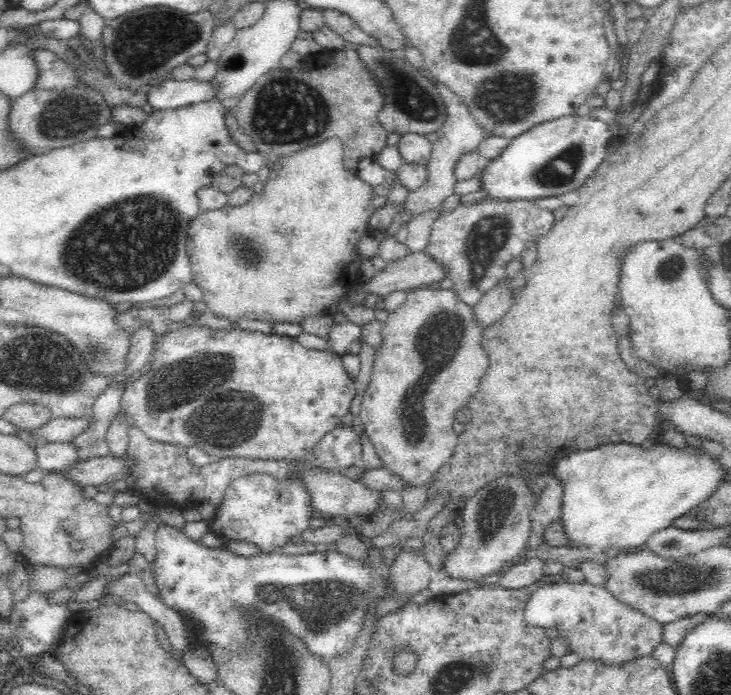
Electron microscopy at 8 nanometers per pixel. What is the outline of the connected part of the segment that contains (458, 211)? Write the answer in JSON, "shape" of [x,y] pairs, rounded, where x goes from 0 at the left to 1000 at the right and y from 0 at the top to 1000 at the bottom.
{"shape":[[[668,286],[663,289],[659,289],[658,292],[654,291],[651,294],[629,294],[628,296],[624,296],[624,299],[613,304],[606,304],[605,308],[602,308],[602,314],[594,319],[591,325],[591,334],[588,334],[588,348],[585,348],[585,354],[583,354],[581,360],[588,364],[588,367],[596,370],[596,373],[602,373],[610,378],[610,384],[616,387],[616,401],[618,403],[621,412],[620,419],[625,422],[625,424],[637,436],[648,440],[654,437],[655,432],[668,420],[674,412],[679,412],[681,407],[684,407],[687,403],[692,401],[692,383],[695,383],[696,377],[700,374],[705,374],[711,368],[711,363],[717,360],[720,351],[722,350],[722,345],[728,342],[739,342],[744,335],[748,335],[750,331],[752,331],[752,327],[756,324],[756,319],[759,318],[758,311],[755,308],[755,304],[750,302],[740,302],[739,299],[735,299],[733,295],[729,294],[728,289],[721,288],[674,288]]]}

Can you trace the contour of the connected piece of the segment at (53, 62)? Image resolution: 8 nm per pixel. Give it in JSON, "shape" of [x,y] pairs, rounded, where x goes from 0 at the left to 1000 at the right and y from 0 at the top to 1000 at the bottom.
{"shape":[[[49,72],[49,78],[53,81],[56,99],[56,112],[49,127],[85,129],[107,121],[108,115],[101,102],[70,75]]]}

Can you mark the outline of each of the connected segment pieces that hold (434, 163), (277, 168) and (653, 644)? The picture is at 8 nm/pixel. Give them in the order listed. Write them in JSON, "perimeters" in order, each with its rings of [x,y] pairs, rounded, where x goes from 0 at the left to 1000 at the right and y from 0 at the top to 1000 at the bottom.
{"perimeters":[[[[592,115],[598,132],[607,141],[610,157],[613,158],[613,171],[601,187],[601,200],[592,204],[591,227],[584,233],[587,247],[583,265],[579,265],[572,273],[562,275],[562,282],[555,286],[555,304],[560,302],[564,308],[591,302],[596,296],[605,295],[610,285],[624,278],[624,236],[635,222],[653,217],[653,212],[662,196],[657,191],[654,180],[648,177],[648,171],[639,163],[637,154],[629,148],[629,142],[624,140],[613,127],[599,115]]],[[[461,197],[438,201],[432,210],[382,226],[369,240],[368,256],[358,260],[357,268],[339,292],[331,296],[312,294],[301,302],[276,302],[271,308],[269,315],[260,322],[254,354],[259,363],[264,404],[276,416],[278,433],[283,437],[285,446],[298,456],[308,456],[316,462],[339,460],[339,463],[345,463],[345,460],[353,460],[361,466],[380,469],[380,466],[413,466],[430,455],[449,455],[453,443],[462,439],[465,432],[473,430],[479,419],[495,410],[495,377],[512,374],[517,368],[514,361],[506,368],[495,365],[490,355],[492,354],[492,342],[513,331],[509,328],[509,311],[517,302],[518,299],[512,296],[512,266],[495,259],[488,243],[473,240],[468,201]]],[[[772,835],[735,846],[722,860],[715,891],[731,902],[755,904],[774,927],[776,941],[826,961],[854,961],[891,945],[908,927],[910,898],[847,860],[822,840]]]]}

